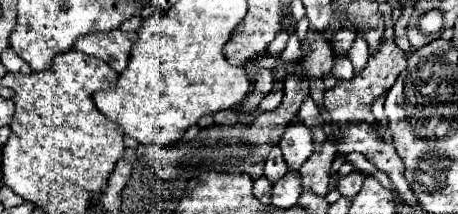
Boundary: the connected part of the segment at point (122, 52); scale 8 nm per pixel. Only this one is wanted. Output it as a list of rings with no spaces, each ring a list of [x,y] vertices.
[[[114,29],[114,31],[106,31],[106,33],[92,33],[92,35],[80,37],[76,41],[74,49],[82,51],[86,55],[98,57],[98,59],[106,61],[114,71],[122,73],[136,41],[138,41],[136,31]]]

